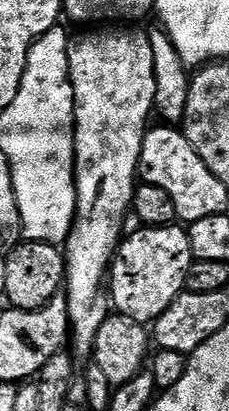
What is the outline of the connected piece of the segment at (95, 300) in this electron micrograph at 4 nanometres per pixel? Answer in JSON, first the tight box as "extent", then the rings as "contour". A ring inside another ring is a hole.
{"extent":[64,27,157,363],"contour":[[[103,27],[98,31],[84,33],[87,34],[80,41],[72,40],[67,50],[69,75],[75,96],[75,222],[65,242],[64,282],[71,321],[69,349],[72,358],[79,363],[88,362],[94,356],[97,333],[109,315],[101,291],[103,289],[104,292],[115,251],[125,236],[123,224],[127,217],[129,221],[129,214],[135,204],[141,147],[149,128],[147,120],[153,117],[157,95],[157,75],[153,75],[153,47],[146,32],[142,33],[139,27]]]}

